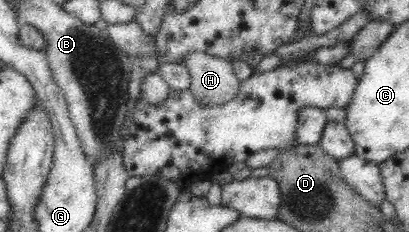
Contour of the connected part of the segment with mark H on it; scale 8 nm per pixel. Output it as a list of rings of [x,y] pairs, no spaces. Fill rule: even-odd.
[[[191,52],[183,64],[190,73],[188,89],[197,103],[223,104],[238,93],[241,80],[233,72],[231,61],[204,52]]]

